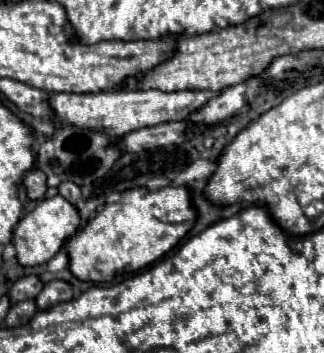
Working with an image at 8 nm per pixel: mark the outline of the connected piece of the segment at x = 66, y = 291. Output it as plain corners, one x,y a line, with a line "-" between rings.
55,279
43,287
43,291
39,293
39,297
35,301
37,301
39,309
49,309
51,305
57,305
61,301
69,301
71,297
73,297
73,285
67,281

